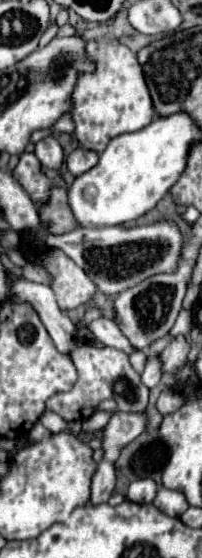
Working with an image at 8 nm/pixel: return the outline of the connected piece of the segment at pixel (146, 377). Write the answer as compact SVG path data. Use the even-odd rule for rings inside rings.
M147 359L145 371L141 374L141 381L153 389L161 379L161 369L159 369L159 359Z

